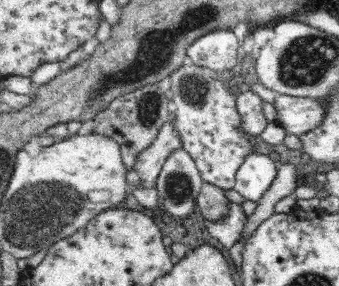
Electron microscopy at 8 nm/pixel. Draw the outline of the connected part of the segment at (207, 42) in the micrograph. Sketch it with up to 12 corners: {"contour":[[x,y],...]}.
{"contour":[[233,31],[205,34],[187,47],[194,65],[231,70],[241,46]]}

